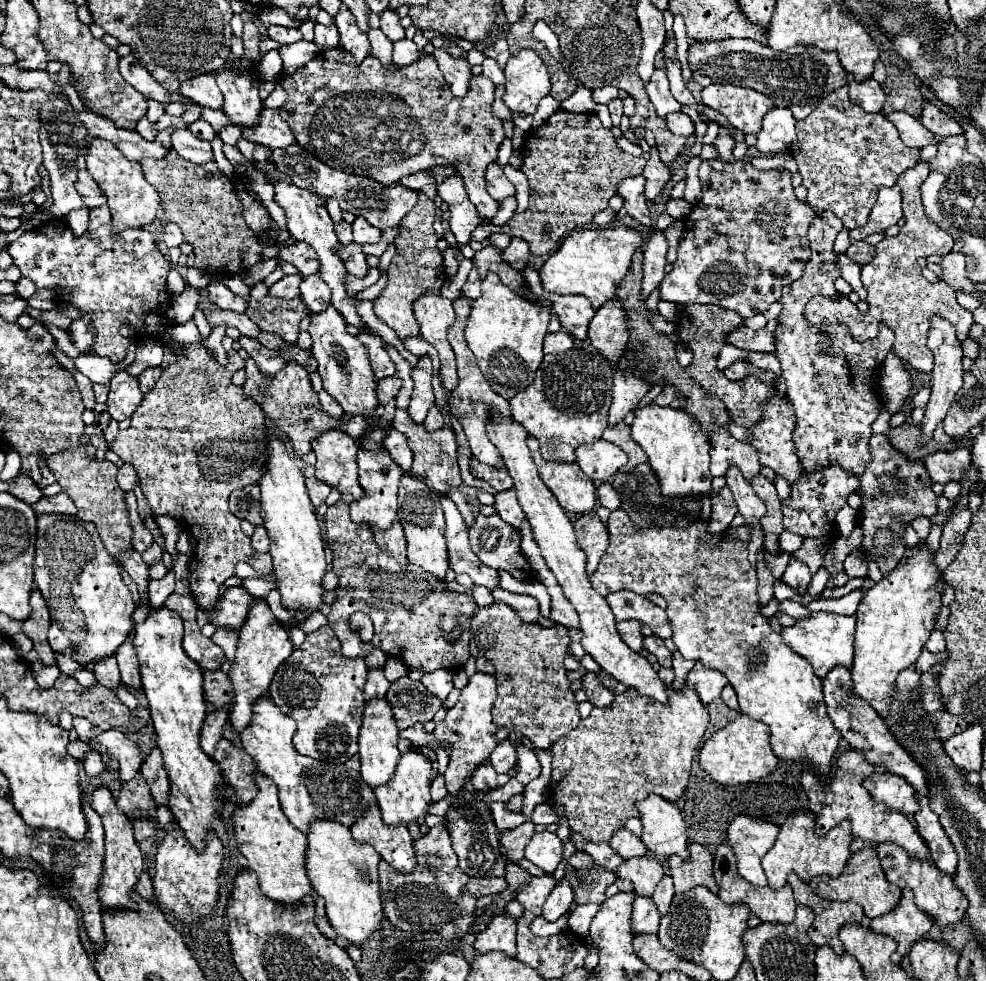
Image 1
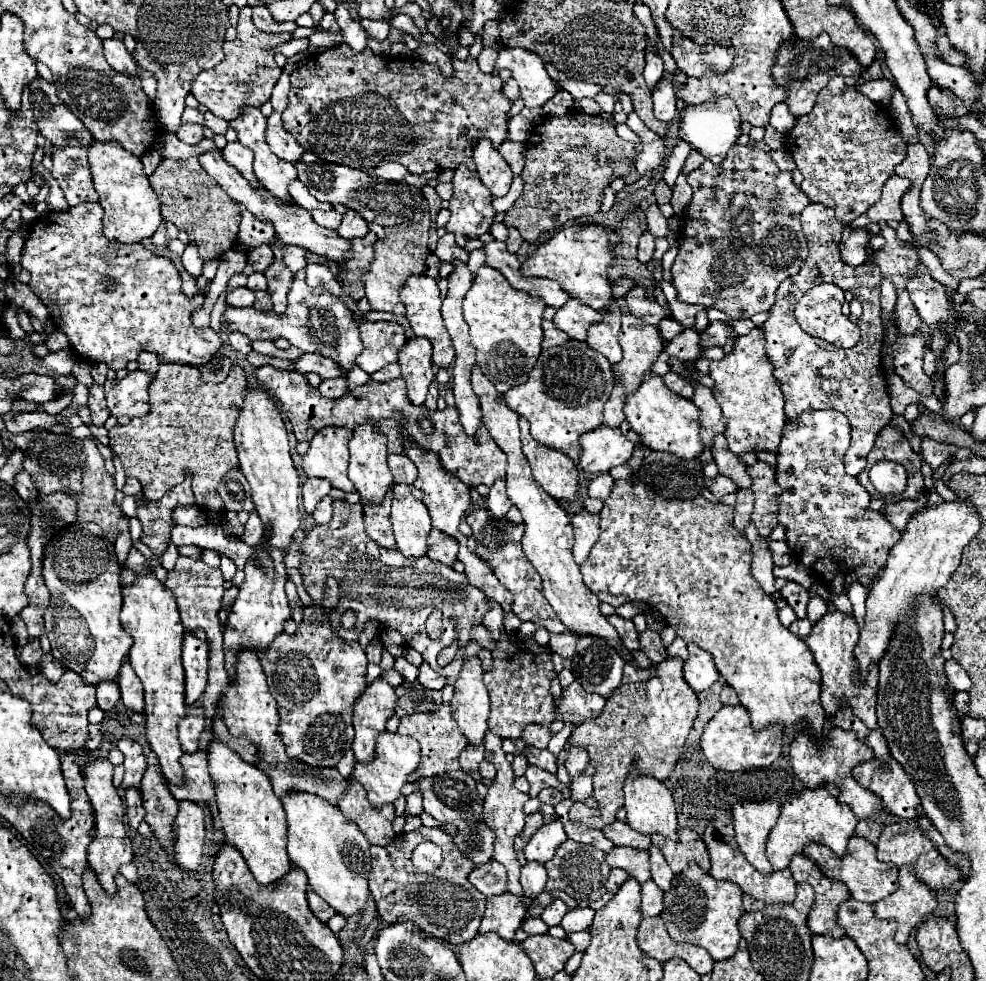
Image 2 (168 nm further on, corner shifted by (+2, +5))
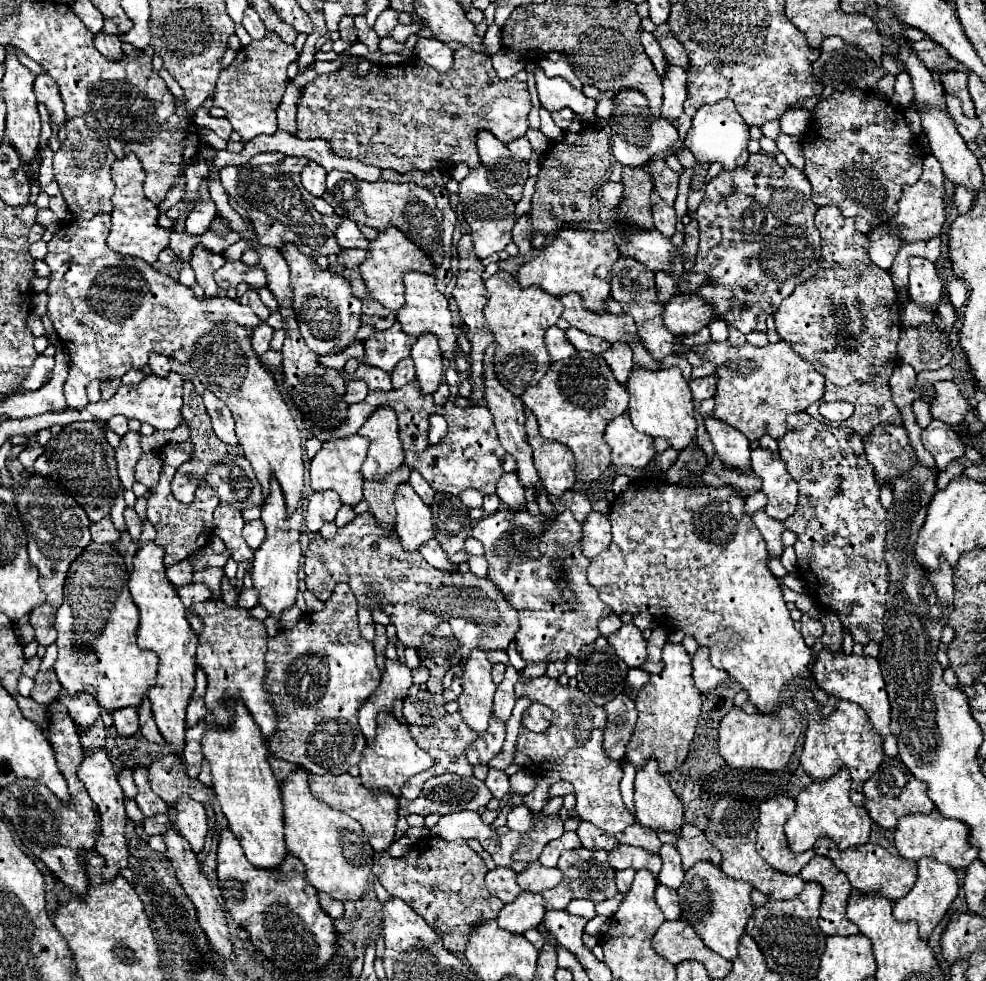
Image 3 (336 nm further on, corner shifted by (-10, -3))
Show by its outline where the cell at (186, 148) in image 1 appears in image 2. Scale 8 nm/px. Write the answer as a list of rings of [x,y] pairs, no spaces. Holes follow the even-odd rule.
[[[218,150],[204,152],[202,156],[198,156],[198,160],[200,160],[200,164],[204,166],[204,170],[222,186],[222,190],[224,190],[234,202],[240,202],[242,206],[246,206],[246,210],[252,212],[258,220],[270,222],[270,224],[274,226],[276,238],[278,238],[280,242],[308,248],[308,250],[316,252],[318,256],[324,256],[324,258],[334,260],[334,262],[342,262],[342,260],[344,260],[344,254],[348,254],[350,240],[344,240],[344,238],[340,238],[334,230],[316,224],[316,222],[312,220],[312,216],[310,216],[308,210],[296,206],[294,202],[286,202],[286,200],[276,198],[276,196],[270,194],[262,184],[260,184],[260,186],[252,186],[234,166],[230,166],[230,164],[222,158],[222,154],[220,154]]]

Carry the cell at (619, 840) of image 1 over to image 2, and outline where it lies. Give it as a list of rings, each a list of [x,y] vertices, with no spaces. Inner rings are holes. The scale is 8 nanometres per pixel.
[[[614,820],[612,824],[604,826],[602,832],[606,834],[606,838],[610,838],[614,844],[624,844],[624,846],[632,846],[632,848],[638,848],[638,850],[648,850],[652,846],[650,838],[632,830],[626,822],[620,822],[620,820]]]

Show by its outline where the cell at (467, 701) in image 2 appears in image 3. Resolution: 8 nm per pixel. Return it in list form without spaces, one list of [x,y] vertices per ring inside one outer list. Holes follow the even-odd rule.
[[[472,650],[464,664],[464,692],[458,696],[460,714],[468,728],[484,734],[492,718],[492,698],[496,684],[490,678],[492,664],[484,650]]]

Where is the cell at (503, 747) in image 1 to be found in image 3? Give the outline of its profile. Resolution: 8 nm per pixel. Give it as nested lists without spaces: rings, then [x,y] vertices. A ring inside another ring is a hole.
[[[490,768],[490,770],[488,770],[488,778],[486,778],[486,786],[488,786],[488,790],[492,792],[492,796],[496,796],[498,800],[500,800],[502,796],[506,796],[508,790],[510,790],[510,782],[508,782],[506,772],[496,770],[496,768]]]

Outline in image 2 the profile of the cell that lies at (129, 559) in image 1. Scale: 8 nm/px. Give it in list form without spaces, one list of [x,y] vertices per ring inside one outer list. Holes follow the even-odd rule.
[[[120,518],[120,524],[118,524],[118,538],[114,542],[116,546],[116,556],[118,556],[118,562],[124,564],[126,562],[126,556],[128,556],[128,550],[132,548],[132,538],[130,538],[130,524],[128,524],[128,518]]]

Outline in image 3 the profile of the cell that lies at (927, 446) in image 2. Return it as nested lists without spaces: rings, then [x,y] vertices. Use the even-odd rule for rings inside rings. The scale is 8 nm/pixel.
[[[932,420],[930,426],[924,428],[922,444],[936,458],[936,468],[940,472],[946,470],[946,466],[952,460],[962,458],[966,452],[966,446],[958,438],[958,434],[948,424],[944,424],[940,420]]]

